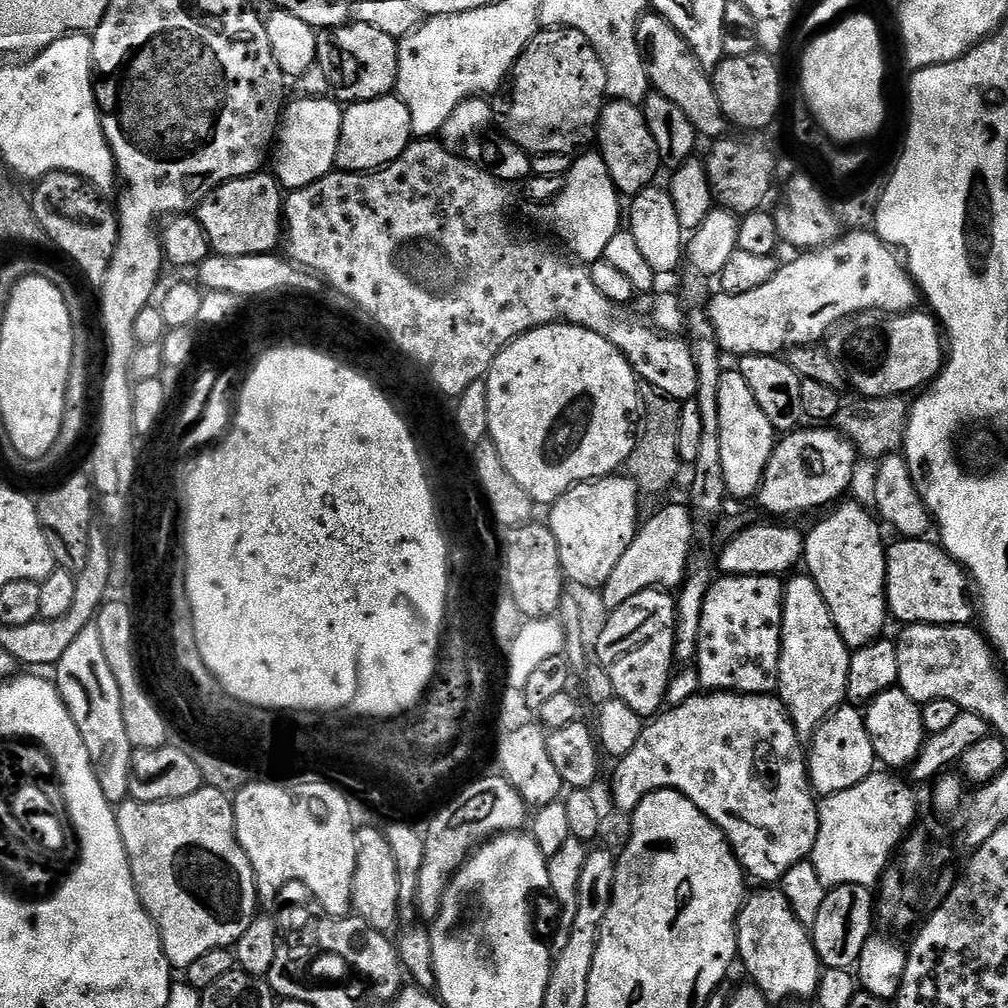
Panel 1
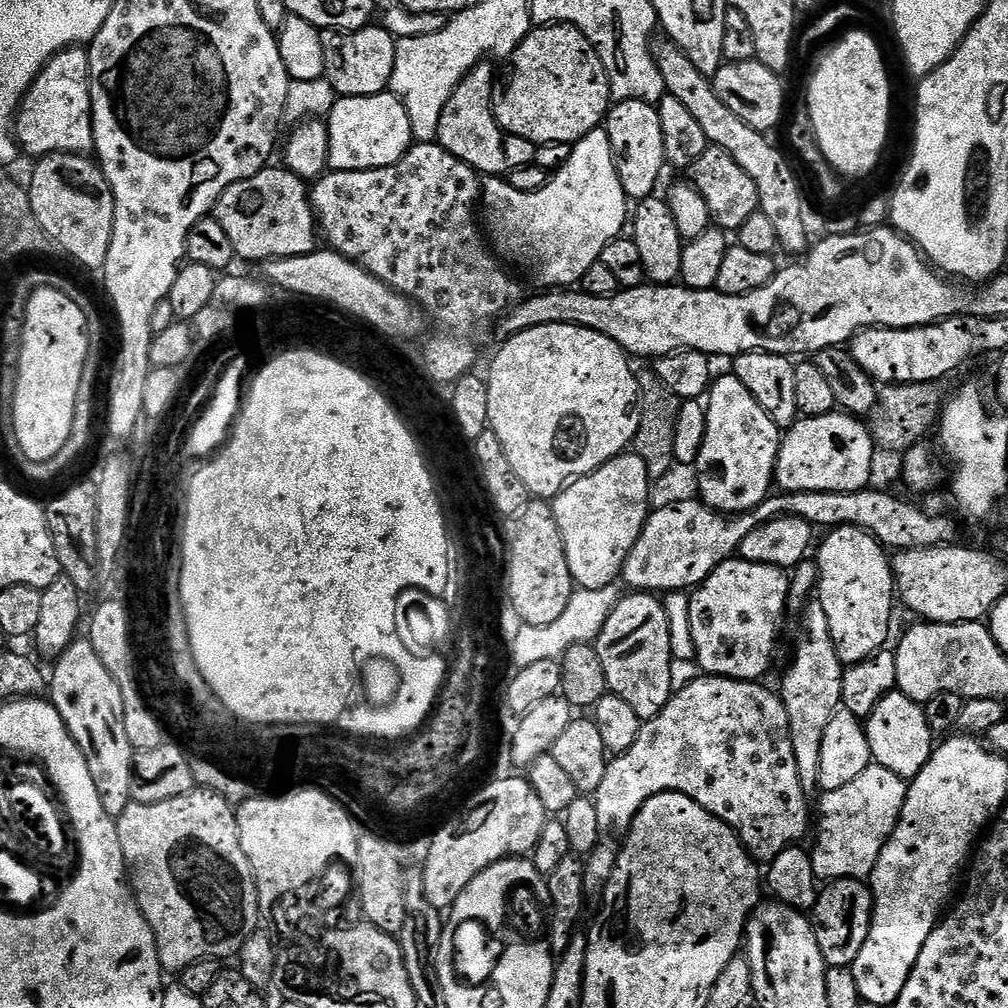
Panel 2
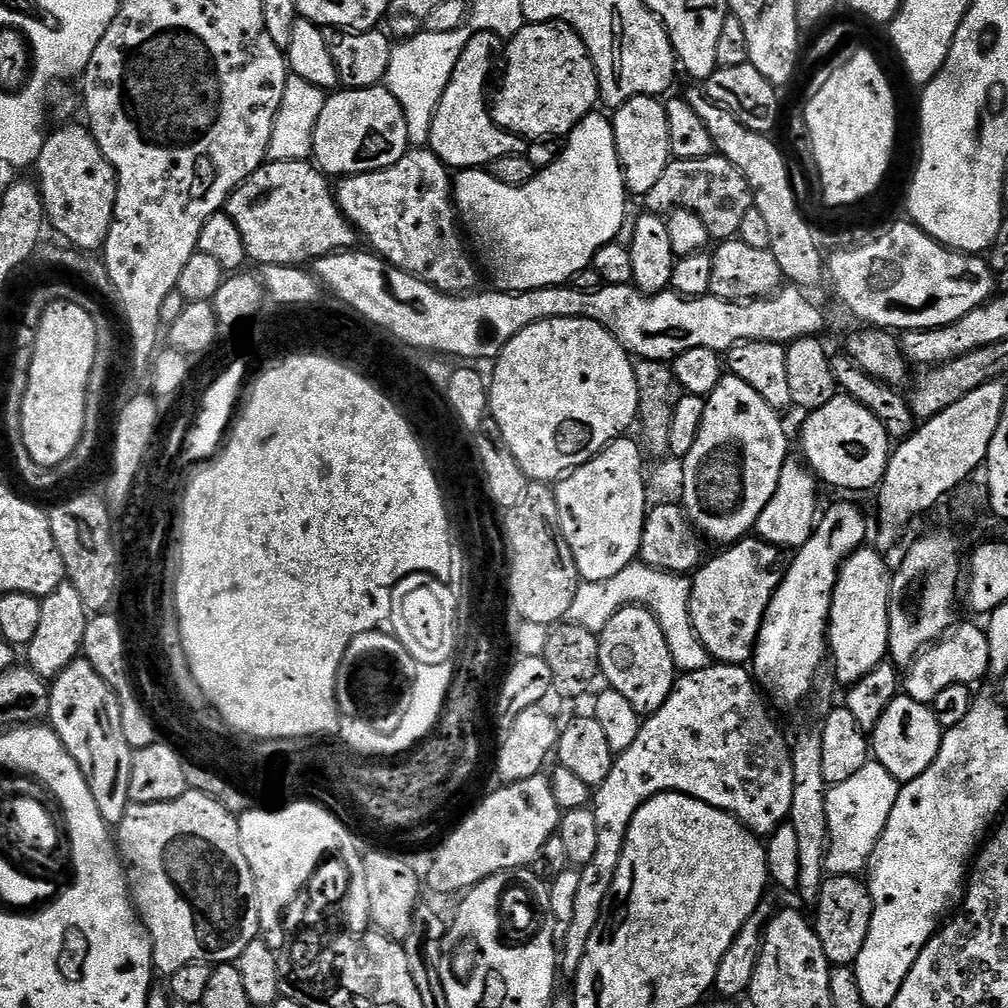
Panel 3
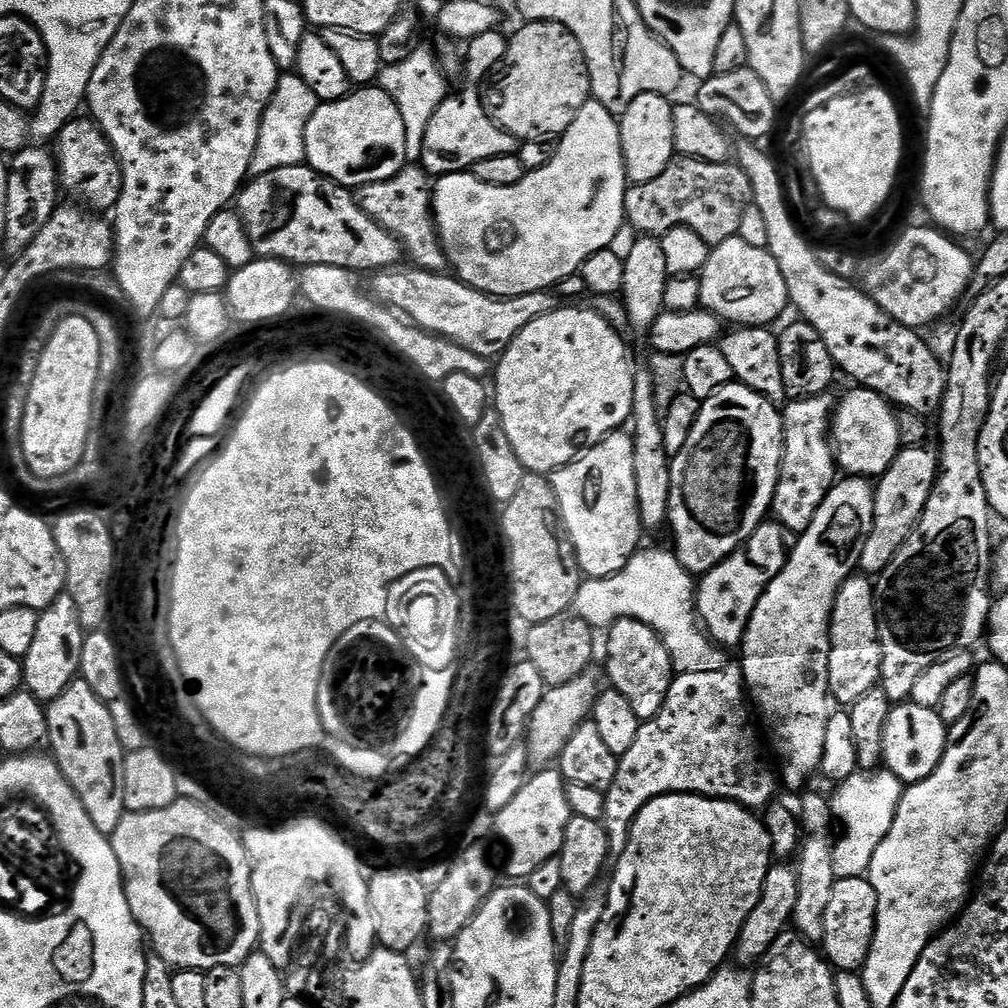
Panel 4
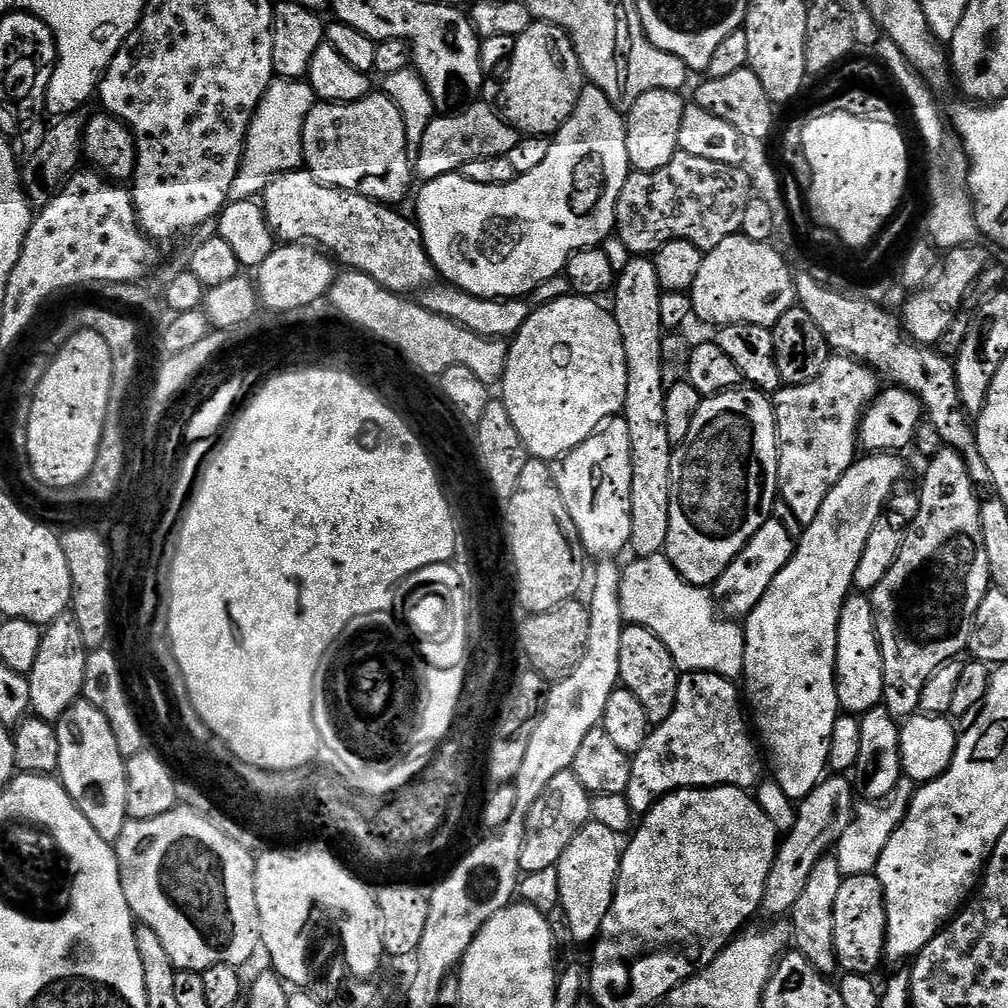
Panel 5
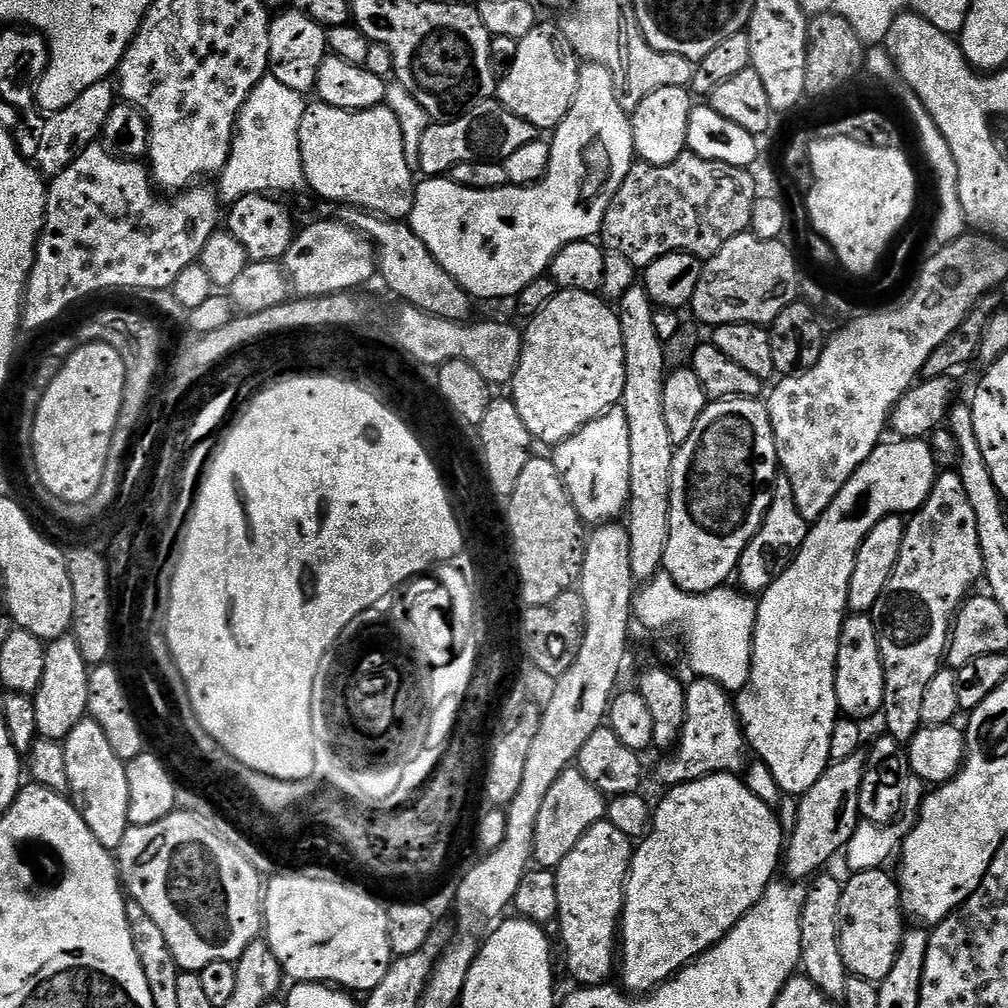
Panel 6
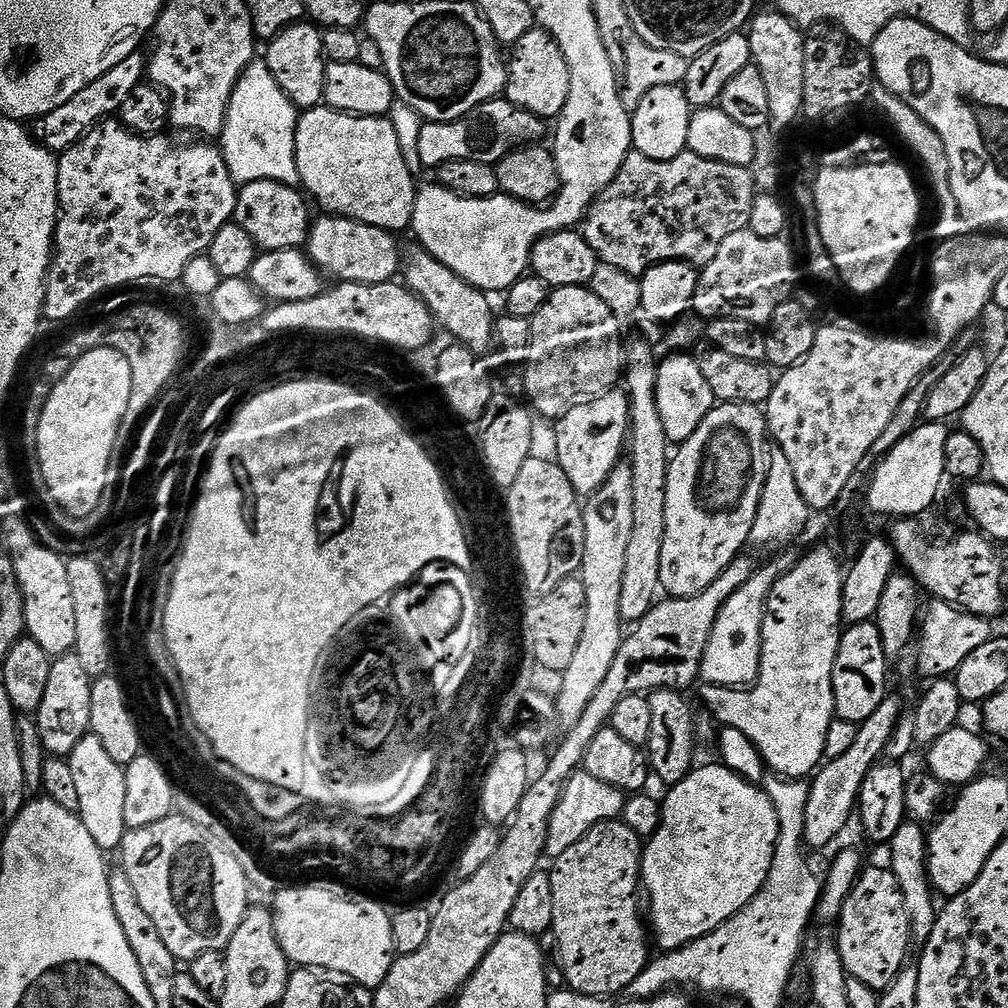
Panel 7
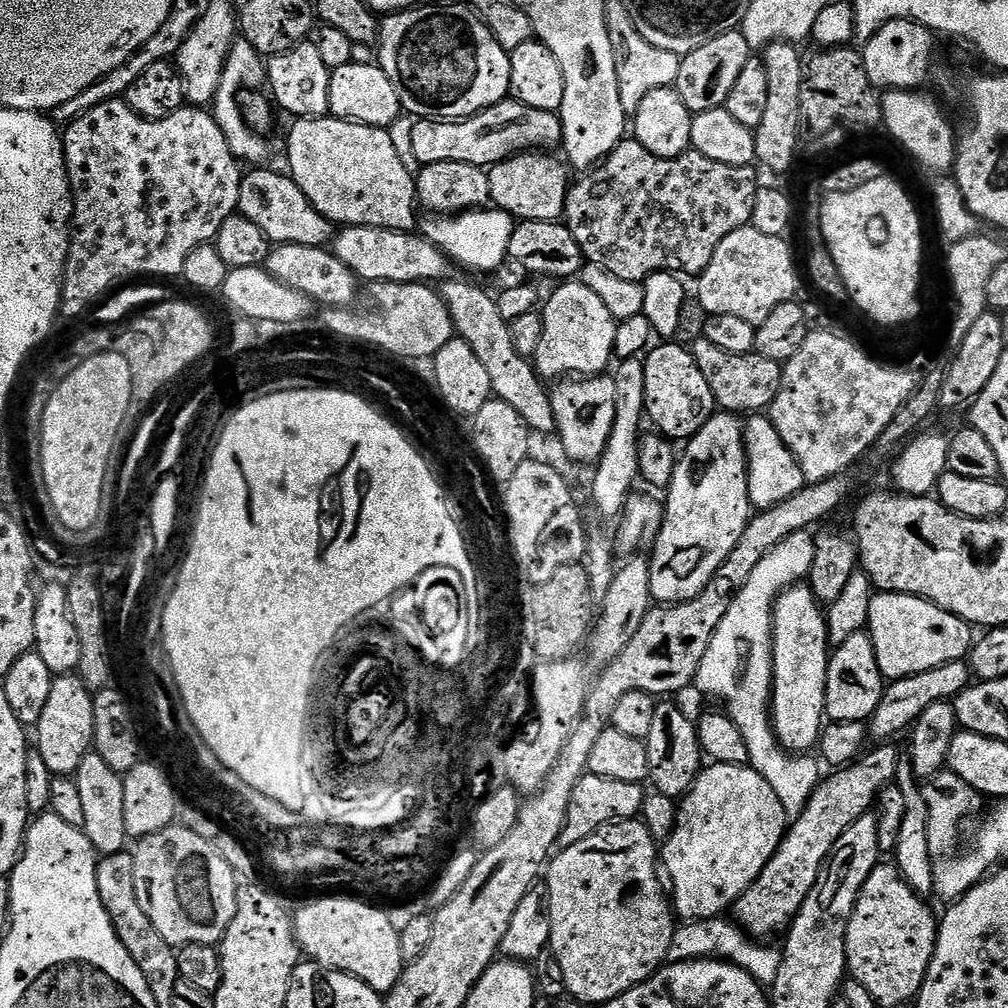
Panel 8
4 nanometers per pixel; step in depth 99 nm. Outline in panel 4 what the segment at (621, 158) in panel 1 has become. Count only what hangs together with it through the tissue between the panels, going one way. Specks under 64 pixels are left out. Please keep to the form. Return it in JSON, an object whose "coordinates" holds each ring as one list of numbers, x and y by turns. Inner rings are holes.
{"coordinates":[[638,94,618,118,620,145,624,159,624,174,629,185,645,184,658,178,677,155,674,142,674,104,669,97,658,94]]}

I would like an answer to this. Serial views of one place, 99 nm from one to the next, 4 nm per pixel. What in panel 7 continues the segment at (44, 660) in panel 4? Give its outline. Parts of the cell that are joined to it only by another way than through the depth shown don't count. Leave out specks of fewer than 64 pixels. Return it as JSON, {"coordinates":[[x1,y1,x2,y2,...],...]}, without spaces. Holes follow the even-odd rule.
{"coordinates":[[75,654,57,656,53,659,50,678,46,681,46,695,42,698,42,706,34,713,34,719,40,737,44,743,44,751,48,756,62,756,67,758,82,742,82,738,89,735,90,722,90,694,92,693,93,677,86,674,82,662,78,662]]}

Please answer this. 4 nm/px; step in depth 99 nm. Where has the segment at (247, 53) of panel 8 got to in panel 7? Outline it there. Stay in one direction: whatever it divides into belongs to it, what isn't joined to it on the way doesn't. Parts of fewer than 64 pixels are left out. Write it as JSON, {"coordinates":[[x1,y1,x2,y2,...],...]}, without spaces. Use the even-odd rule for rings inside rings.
{"coordinates":[[257,58,238,78,238,82,232,91,232,97,226,110,224,129,218,137,218,147,224,156,226,170,230,170,230,178,234,178,237,186,250,182,282,182,293,186,300,184,298,174,298,162,296,161,296,122,298,110,290,98,274,82,274,74,270,74,270,66,267,59]]}

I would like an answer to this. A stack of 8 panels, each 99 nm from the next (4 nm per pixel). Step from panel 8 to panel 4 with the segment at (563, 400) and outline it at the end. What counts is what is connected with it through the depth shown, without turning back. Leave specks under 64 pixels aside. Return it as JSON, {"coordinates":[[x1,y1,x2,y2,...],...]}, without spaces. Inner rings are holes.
{"coordinates":[[627,431,611,432,602,442,580,453,571,464,551,473,552,489,558,498,560,521,566,526,570,542,576,551,578,566,585,577,605,580,622,571,628,559,641,547,638,482,634,482,634,442]]}

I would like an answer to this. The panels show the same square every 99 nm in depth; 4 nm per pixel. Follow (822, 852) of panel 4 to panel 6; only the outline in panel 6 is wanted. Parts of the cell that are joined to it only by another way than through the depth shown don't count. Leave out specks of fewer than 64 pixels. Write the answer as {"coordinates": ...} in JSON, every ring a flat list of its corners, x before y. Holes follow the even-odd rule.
{"coordinates":[[817,875,804,893,800,968,803,975,808,976,814,986,818,986,821,994,833,1002,840,1002,846,994,846,982,850,975,846,962,842,962,840,949,840,899,844,884,832,876,824,875]]}

